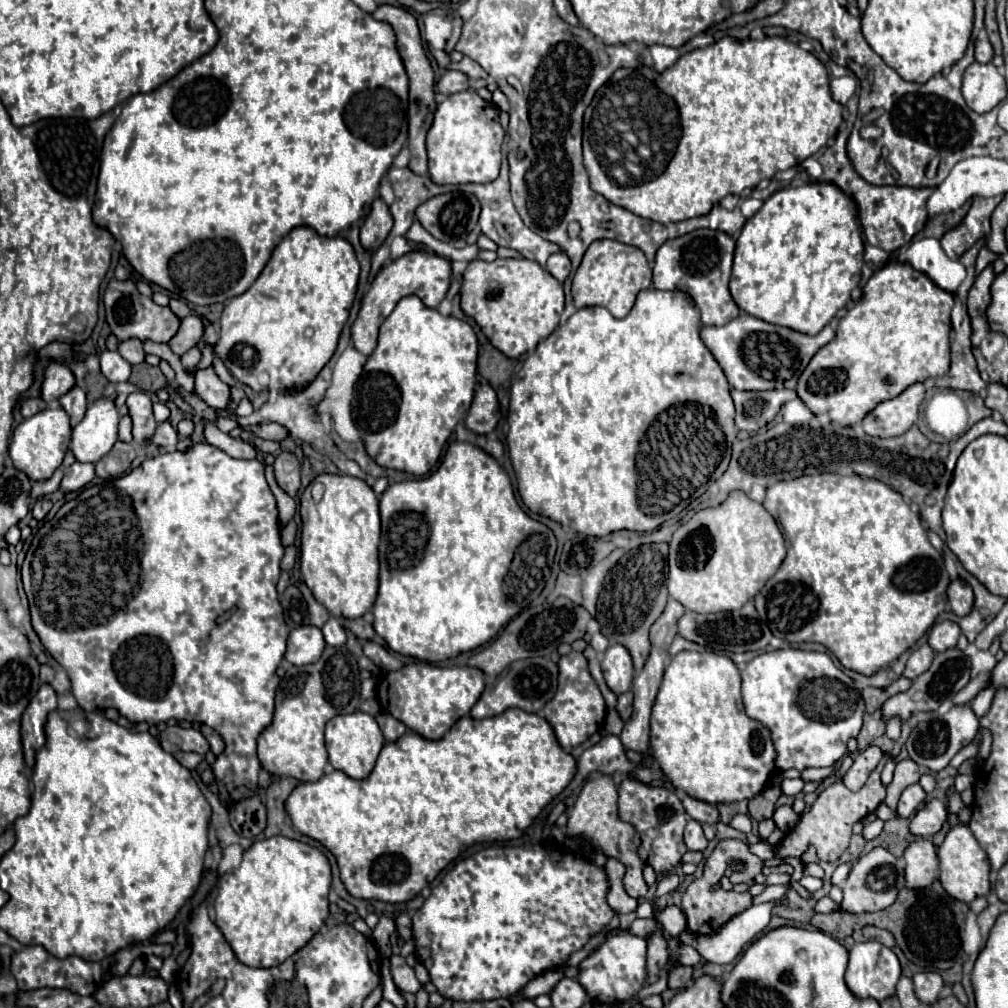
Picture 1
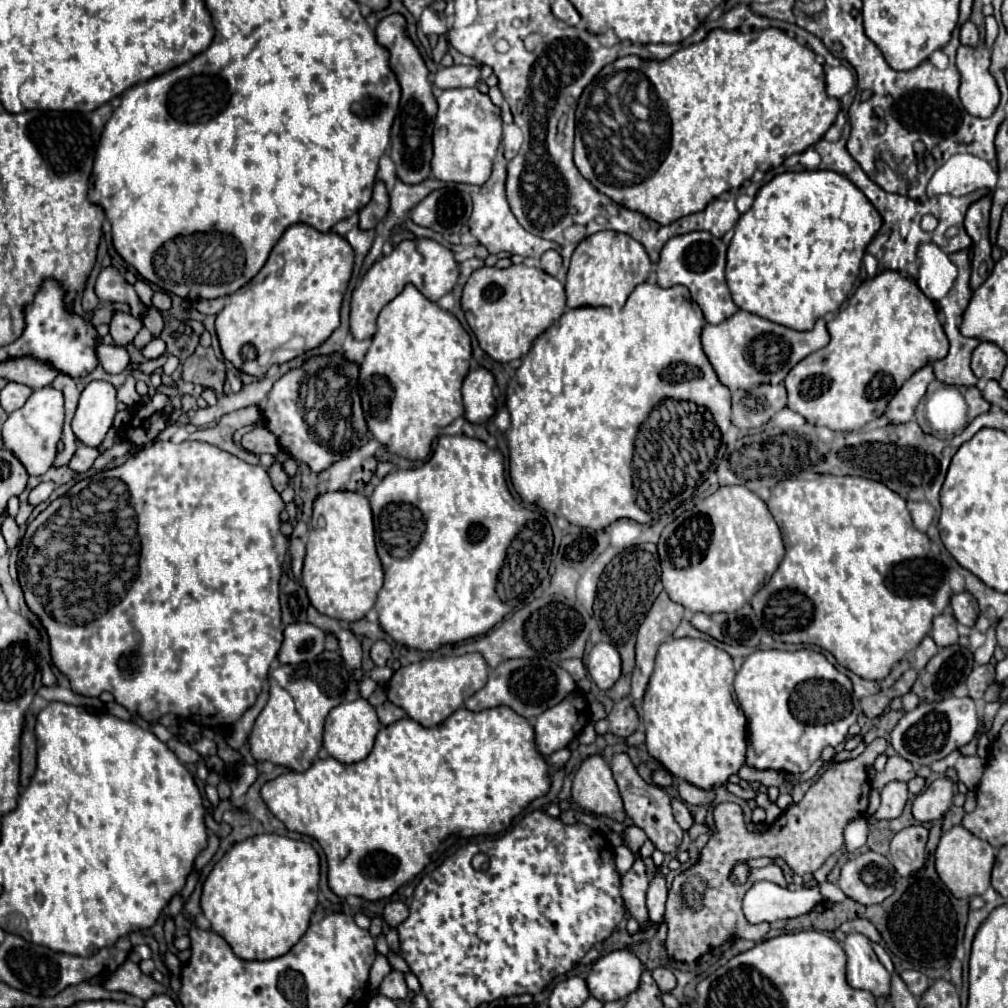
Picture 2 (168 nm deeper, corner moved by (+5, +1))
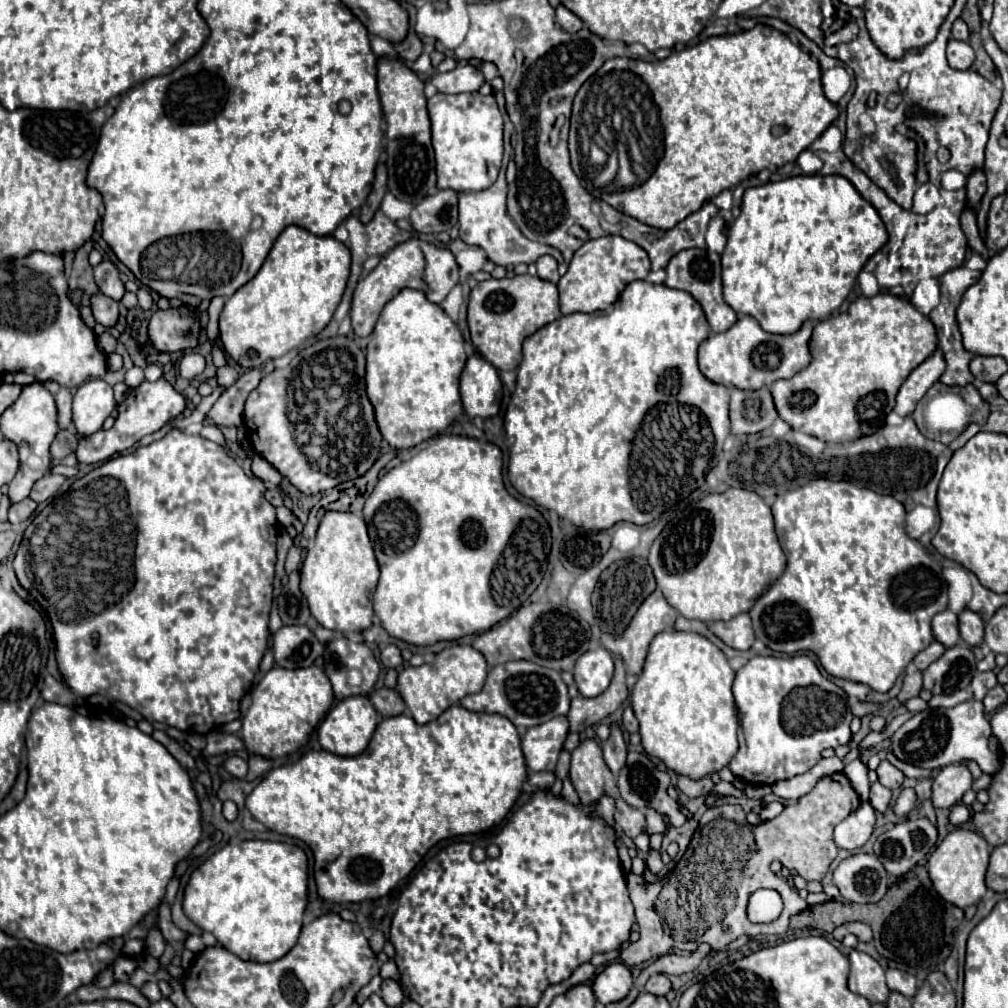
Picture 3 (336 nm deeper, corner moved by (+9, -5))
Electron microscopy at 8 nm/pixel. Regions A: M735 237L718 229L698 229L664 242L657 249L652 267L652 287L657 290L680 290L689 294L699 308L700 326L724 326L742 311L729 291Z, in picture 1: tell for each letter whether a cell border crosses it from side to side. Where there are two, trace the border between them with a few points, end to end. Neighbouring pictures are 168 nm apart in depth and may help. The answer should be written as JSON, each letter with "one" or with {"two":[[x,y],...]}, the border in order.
{"A":"one"}

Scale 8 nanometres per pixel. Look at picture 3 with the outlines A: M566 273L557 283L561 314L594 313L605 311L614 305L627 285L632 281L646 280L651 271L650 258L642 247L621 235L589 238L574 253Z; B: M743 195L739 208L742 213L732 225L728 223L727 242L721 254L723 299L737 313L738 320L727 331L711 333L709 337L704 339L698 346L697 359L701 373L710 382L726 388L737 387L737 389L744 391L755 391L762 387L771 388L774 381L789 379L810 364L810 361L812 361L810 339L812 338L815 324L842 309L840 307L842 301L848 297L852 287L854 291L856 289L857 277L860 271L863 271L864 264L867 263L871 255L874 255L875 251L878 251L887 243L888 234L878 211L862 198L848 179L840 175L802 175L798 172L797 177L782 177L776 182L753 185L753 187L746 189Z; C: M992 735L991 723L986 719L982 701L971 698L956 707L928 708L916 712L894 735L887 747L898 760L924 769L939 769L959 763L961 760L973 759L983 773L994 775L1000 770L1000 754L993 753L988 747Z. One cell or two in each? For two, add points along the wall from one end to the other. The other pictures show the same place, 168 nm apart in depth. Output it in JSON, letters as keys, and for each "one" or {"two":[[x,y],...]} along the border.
{"A":"one","B":{"two":[[738,316],[749,314],[765,330],[779,334],[794,332],[808,319],[815,323]]},"C":"one"}

